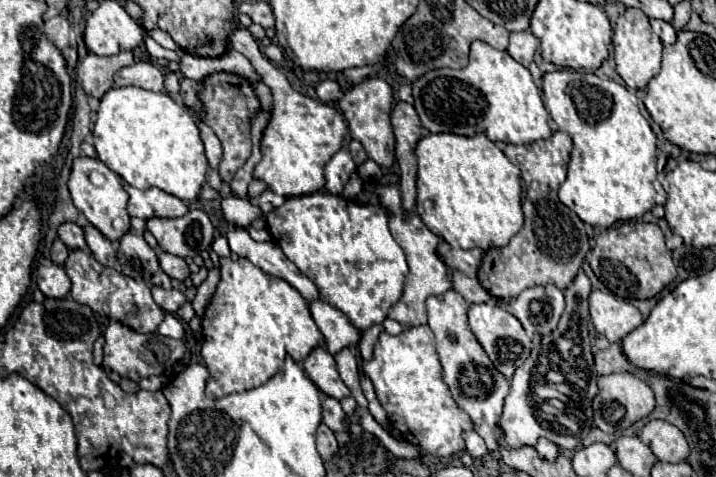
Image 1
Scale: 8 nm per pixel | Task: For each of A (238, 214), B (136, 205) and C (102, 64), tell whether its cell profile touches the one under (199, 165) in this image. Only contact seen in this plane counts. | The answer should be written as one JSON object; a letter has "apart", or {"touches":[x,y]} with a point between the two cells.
{"A":"apart","B":{"touches":[159,189]},"C":{"touches":[105,92]}}

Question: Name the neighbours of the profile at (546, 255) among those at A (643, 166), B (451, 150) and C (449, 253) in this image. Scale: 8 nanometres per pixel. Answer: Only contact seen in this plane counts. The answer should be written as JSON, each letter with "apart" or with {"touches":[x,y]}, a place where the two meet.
{"A":{"touches":[565,178]},"B":{"touches":[521,226]},"C":{"touches":[481,264]}}

